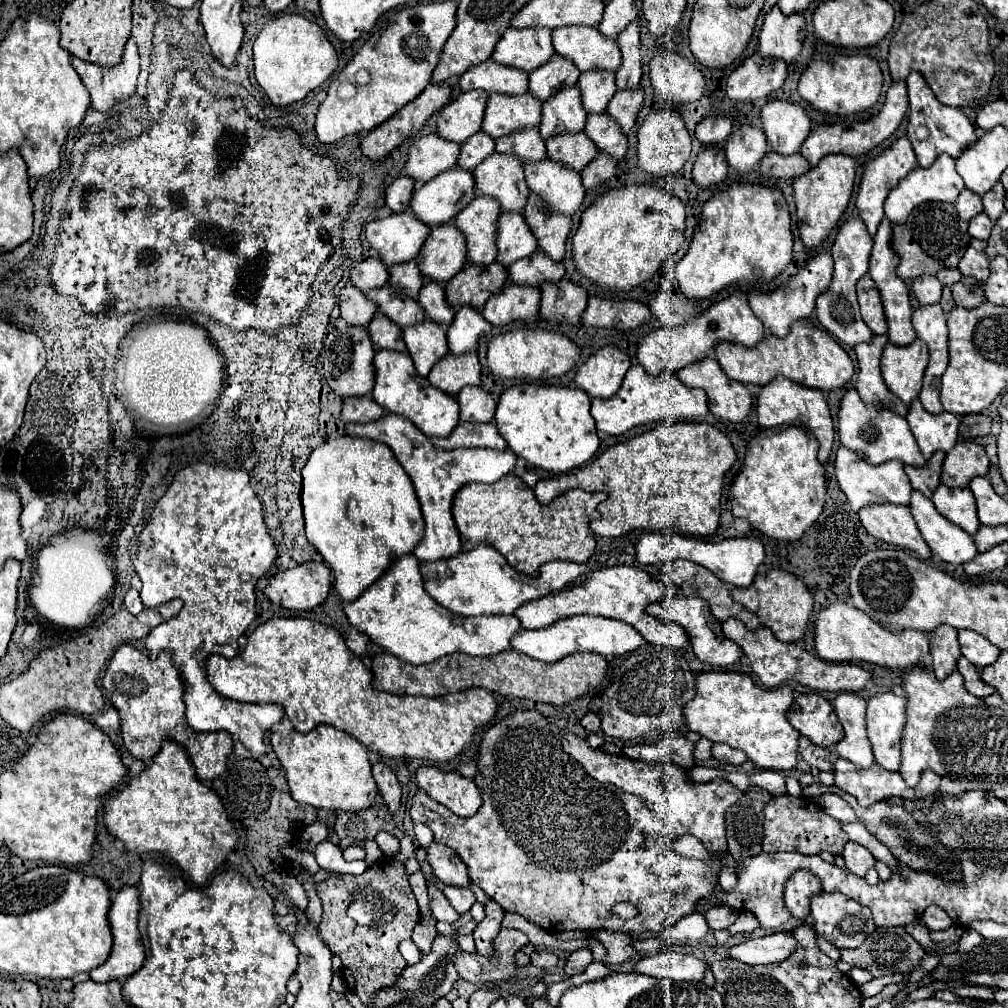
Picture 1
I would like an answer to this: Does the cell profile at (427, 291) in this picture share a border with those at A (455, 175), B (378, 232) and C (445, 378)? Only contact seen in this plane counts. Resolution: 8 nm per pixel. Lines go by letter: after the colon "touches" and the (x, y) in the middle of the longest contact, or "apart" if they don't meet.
A: apart
B: apart
C: apart

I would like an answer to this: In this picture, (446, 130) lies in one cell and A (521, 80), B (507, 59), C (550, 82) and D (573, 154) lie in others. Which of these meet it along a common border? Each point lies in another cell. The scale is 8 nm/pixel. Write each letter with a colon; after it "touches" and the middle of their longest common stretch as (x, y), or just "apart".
A: touches (477, 89)
B: apart
C: apart
D: apart

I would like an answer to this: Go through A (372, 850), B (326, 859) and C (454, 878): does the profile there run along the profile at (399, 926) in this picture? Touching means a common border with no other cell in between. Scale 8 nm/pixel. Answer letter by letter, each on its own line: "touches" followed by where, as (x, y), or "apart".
A: touches (375, 862)
B: touches (353, 874)
C: apart

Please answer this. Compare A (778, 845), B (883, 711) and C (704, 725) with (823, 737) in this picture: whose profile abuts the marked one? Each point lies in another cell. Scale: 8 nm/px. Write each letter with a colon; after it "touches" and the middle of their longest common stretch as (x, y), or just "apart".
A: apart
B: apart
C: touches (789, 721)

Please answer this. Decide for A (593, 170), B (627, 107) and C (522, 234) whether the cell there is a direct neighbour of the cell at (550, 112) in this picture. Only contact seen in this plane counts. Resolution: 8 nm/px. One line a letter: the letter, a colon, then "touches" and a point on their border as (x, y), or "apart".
A: apart
B: apart
C: apart

